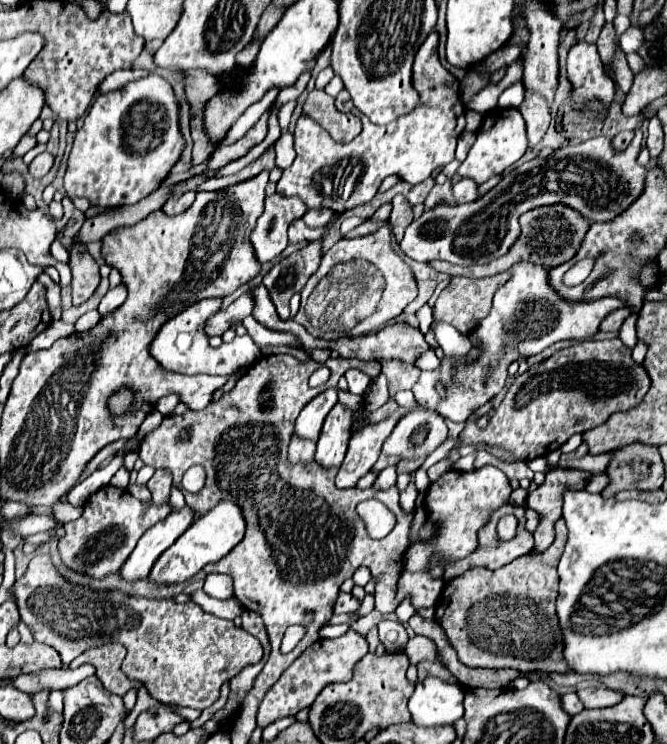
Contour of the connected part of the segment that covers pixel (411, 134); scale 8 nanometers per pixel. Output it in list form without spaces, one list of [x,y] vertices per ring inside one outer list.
[[[430,32],[414,60],[414,86],[420,92],[420,104],[410,114],[390,122],[388,126],[372,124],[352,104],[346,90],[342,90],[336,98],[338,110],[352,112],[362,120],[362,134],[358,134],[352,142],[334,142],[330,134],[318,126],[318,122],[302,114],[294,130],[298,156],[294,164],[284,170],[276,192],[282,196],[298,196],[308,208],[332,208],[336,212],[344,212],[370,202],[376,196],[380,182],[390,174],[416,184],[430,178],[436,168],[448,166],[454,160],[456,140],[464,130],[464,106],[460,102],[458,110],[460,82],[440,64],[438,40],[438,32]]]

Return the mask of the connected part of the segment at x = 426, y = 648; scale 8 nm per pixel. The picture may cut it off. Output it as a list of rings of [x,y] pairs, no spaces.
[[[414,636],[414,638],[410,638],[408,648],[406,648],[406,656],[410,658],[412,664],[416,664],[420,660],[442,662],[440,654],[436,650],[436,644],[430,638],[426,638],[426,636]]]

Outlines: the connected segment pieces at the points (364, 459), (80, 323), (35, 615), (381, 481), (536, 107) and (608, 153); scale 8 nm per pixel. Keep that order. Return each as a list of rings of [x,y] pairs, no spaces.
[[[400,410],[398,414],[392,414],[390,418],[378,422],[378,424],[370,424],[352,434],[346,458],[336,474],[338,488],[354,488],[356,482],[372,470],[372,466],[376,464],[376,460],[380,456],[382,442],[388,438],[392,428],[400,420],[402,412],[404,410]]]
[[[92,310],[92,312],[86,312],[84,316],[80,316],[78,320],[76,320],[75,331],[76,332],[86,332],[86,330],[90,330],[96,322],[98,322],[98,318],[100,318],[100,314],[96,312],[96,310]]]
[[[36,554],[28,566],[24,578],[14,584],[14,592],[18,598],[18,612],[22,622],[32,630],[38,642],[52,646],[62,662],[68,666],[76,656],[84,650],[106,644],[106,642],[120,642],[126,646],[128,654],[122,664],[122,672],[130,680],[144,682],[148,692],[160,702],[174,702],[190,708],[204,710],[216,702],[220,694],[220,686],[234,678],[238,670],[248,664],[254,664],[262,658],[262,644],[248,634],[246,630],[234,626],[232,620],[222,620],[214,614],[204,612],[198,604],[186,602],[178,604],[172,600],[146,600],[146,598],[130,598],[122,592],[94,592],[82,586],[68,584],[54,568],[48,554]]]
[[[388,466],[388,468],[384,468],[380,474],[378,474],[378,478],[376,478],[376,482],[374,482],[374,488],[376,490],[386,490],[386,488],[390,488],[390,486],[394,486],[396,484],[396,468],[394,466]]]
[[[532,96],[524,100],[518,108],[526,120],[526,132],[528,132],[528,150],[532,150],[546,134],[548,122],[550,122],[550,112],[548,104],[540,96]]]
[[[638,124],[634,140],[630,142],[630,146],[624,152],[618,152],[618,154],[612,150],[610,140],[600,136],[600,138],[592,138],[592,140],[586,140],[576,146],[560,148],[552,156],[548,156],[548,160],[534,158],[514,170],[504,172],[498,186],[494,186],[488,194],[484,194],[482,198],[478,198],[470,204],[458,204],[458,206],[440,204],[432,210],[426,210],[422,214],[422,220],[414,220],[406,228],[400,248],[404,250],[406,256],[410,256],[418,262],[446,260],[450,264],[472,266],[472,264],[486,264],[486,262],[506,254],[520,234],[518,216],[536,206],[566,204],[566,206],[572,206],[574,210],[578,210],[590,222],[608,222],[610,218],[616,218],[618,214],[622,214],[622,210],[626,210],[644,188],[644,166],[636,164],[640,142],[642,142],[642,132],[640,132],[640,124]]]

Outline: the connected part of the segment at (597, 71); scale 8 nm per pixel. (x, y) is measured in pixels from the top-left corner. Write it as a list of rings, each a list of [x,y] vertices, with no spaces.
[[[578,42],[570,48],[570,52],[568,52],[568,78],[574,84],[574,102],[576,102],[576,106],[580,106],[582,102],[586,102],[590,98],[600,98],[604,104],[610,104],[616,96],[616,84],[610,76],[604,74],[602,60],[598,56],[596,44]]]

